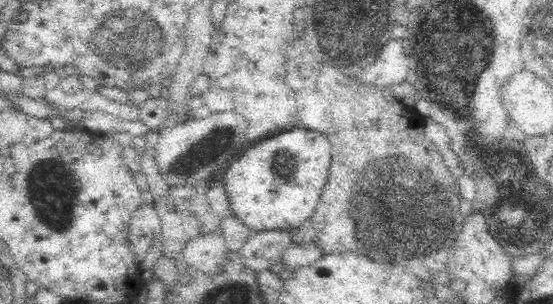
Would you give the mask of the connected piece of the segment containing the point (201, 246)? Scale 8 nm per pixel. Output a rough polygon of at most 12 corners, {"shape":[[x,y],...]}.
{"shape":[[222,230],[183,249],[184,265],[216,275],[227,257]]}

